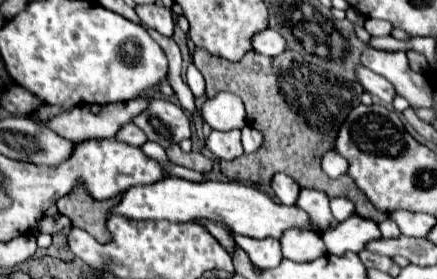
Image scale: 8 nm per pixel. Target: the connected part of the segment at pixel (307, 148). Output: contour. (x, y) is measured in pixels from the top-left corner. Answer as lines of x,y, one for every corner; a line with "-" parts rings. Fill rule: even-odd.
194,48
192,62
206,80
206,96
214,98
222,90
238,94
246,104
246,118
252,120
248,124
264,134
264,144
258,152
244,154
232,162
220,162
220,172
228,180
270,184
274,174
284,172
294,180
312,180
312,188
322,190
328,198
350,198
356,204
358,214
364,218
374,222
388,218
370,204
366,194
358,190
350,176
332,180
324,174
320,164
322,156
334,148
338,128
346,120
348,112
360,104
360,84
336,78
332,72
306,62
302,54
294,50
286,50
276,58
248,52
240,62
228,62
206,52
204,48

